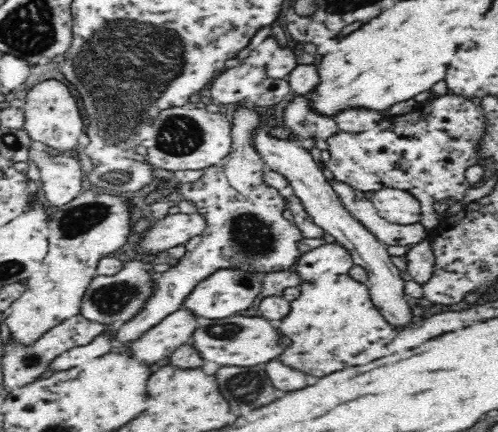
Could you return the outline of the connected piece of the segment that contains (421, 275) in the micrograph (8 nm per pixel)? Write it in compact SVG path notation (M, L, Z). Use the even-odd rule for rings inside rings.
M429 236L413 244L405 256L408 263L406 271L411 275L411 279L422 286L425 285L435 271L436 257Z

